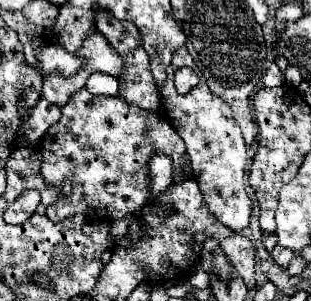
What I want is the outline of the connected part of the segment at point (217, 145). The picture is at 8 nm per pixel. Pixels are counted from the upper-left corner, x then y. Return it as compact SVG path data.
M179 47L173 53L173 61L167 71L165 83L159 87L161 95L161 113L169 117L169 123L175 127L179 137L185 141L187 155L191 159L193 179L199 183L203 199L209 211L219 223L231 231L243 231L249 225L251 217L251 199L245 193L245 165L247 165L247 147L239 125L235 123L231 109L217 95L211 93L205 79L201 77L199 85L187 95L179 95L173 85L173 73L179 67L193 67L193 59L186 47Z

